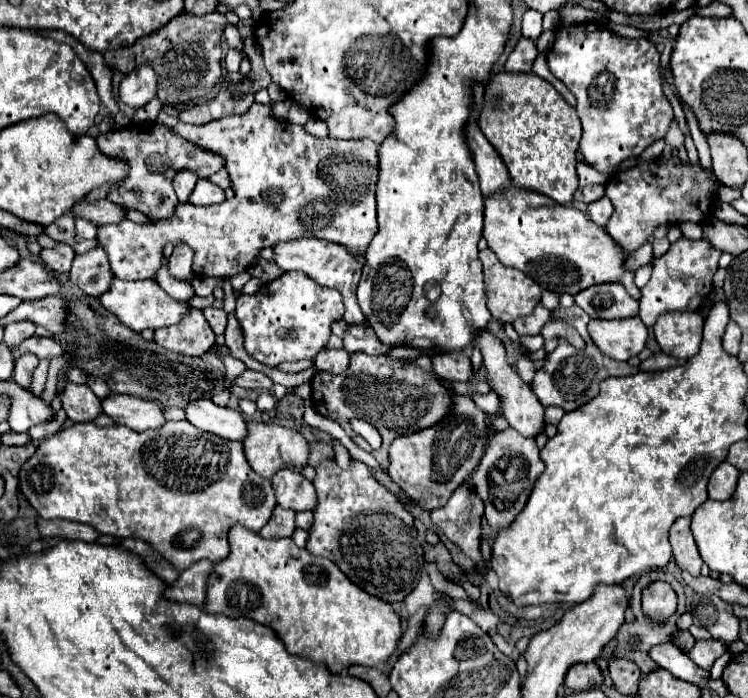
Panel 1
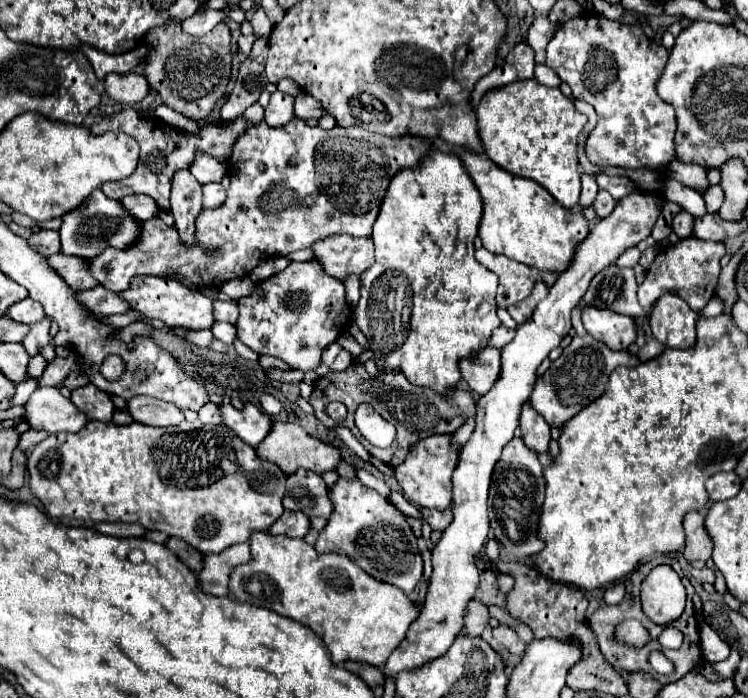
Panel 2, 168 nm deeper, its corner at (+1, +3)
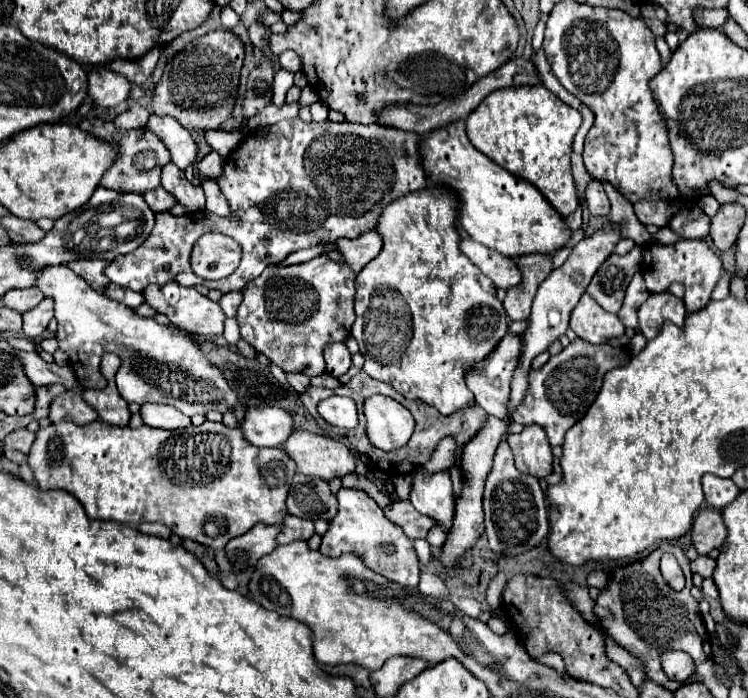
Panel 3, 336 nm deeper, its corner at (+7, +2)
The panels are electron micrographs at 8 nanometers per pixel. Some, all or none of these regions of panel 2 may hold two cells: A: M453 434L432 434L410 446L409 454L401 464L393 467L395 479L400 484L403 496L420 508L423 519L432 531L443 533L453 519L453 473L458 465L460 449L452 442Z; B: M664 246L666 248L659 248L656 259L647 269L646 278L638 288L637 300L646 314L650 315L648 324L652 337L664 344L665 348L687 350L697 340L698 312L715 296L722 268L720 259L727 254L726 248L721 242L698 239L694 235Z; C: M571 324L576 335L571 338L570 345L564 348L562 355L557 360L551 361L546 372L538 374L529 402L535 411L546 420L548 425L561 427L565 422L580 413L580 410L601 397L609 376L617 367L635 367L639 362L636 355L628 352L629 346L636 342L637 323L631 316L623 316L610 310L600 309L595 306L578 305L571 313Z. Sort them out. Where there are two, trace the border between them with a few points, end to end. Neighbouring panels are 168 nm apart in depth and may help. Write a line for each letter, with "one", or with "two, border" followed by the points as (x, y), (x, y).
A: two, border (450, 507), (438, 510), (430, 507), (420, 508)
B: two, border (697, 312), (678, 295), (667, 292), (653, 305), (649, 314)
C: two, border (582, 305), (580, 317), (584, 329), (592, 337), (611, 349), (627, 351)

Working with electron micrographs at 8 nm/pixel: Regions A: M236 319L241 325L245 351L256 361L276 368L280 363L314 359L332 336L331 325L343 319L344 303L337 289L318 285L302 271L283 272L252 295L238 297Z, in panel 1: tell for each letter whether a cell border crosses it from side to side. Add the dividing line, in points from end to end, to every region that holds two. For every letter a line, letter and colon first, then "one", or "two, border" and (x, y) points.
A: one

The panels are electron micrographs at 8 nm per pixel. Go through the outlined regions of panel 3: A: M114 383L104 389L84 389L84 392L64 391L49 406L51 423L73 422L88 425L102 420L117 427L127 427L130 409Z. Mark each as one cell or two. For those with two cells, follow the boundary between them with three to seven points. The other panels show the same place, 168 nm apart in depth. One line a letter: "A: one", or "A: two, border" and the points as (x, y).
A: two, border (81, 394), (95, 410), (99, 419)

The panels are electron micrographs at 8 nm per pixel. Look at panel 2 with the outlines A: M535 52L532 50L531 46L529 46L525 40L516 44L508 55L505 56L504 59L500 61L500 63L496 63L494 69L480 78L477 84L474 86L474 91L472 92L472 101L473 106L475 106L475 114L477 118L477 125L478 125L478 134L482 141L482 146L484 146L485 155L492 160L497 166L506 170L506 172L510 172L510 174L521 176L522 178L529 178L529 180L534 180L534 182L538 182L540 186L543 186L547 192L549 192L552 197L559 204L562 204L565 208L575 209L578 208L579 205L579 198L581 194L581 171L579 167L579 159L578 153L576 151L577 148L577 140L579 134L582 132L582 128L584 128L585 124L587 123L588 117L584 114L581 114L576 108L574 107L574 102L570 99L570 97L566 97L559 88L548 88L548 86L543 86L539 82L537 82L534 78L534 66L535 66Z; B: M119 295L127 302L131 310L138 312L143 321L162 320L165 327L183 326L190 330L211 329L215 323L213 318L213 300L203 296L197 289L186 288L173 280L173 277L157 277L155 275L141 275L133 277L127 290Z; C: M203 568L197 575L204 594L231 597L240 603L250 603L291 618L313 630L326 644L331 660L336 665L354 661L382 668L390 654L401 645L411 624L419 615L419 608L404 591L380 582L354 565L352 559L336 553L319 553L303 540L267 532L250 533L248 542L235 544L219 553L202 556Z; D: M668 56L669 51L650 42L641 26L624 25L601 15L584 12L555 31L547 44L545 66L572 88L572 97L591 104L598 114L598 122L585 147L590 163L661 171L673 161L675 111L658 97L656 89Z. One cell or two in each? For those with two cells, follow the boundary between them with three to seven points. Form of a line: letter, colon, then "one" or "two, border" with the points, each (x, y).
A: two, border (533, 78), (516, 80), (494, 87), (479, 99), (477, 106)
B: one
C: two, border (248, 542), (250, 558), (244, 563), (238, 564), (228, 574), (227, 588), (229, 596)
D: one

